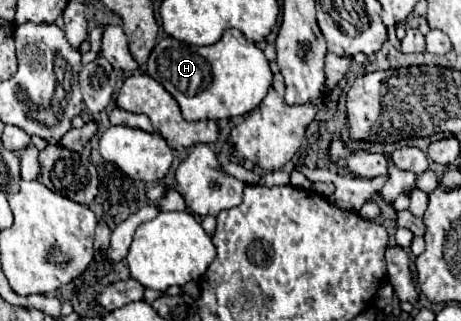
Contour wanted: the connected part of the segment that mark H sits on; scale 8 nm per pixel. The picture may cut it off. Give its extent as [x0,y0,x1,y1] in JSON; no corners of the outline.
[147,29,273,121]

